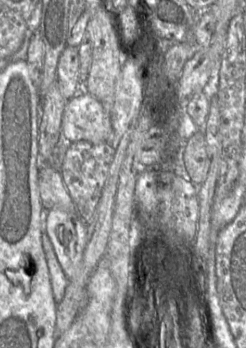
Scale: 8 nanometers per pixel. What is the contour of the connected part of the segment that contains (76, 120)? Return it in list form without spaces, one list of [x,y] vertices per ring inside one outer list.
[[[78,93],[67,101],[61,124],[64,141],[74,143],[111,142],[113,126],[106,107],[88,93]]]

